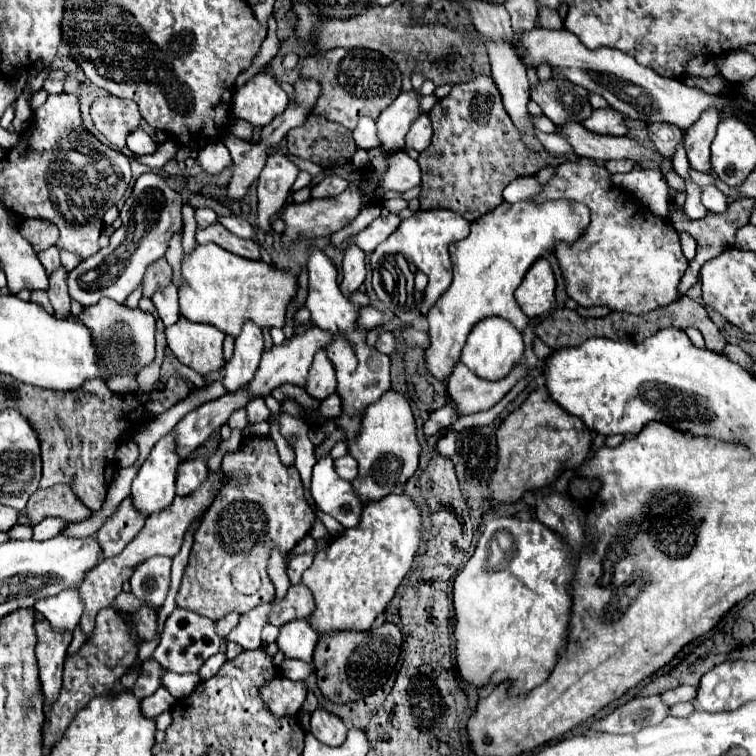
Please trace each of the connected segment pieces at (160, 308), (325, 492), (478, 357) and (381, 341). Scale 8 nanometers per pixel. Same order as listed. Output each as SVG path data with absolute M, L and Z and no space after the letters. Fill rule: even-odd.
M167 285L167 289L159 289L151 295L151 301L157 309L159 319L165 327L173 325L179 319L179 303L177 303L177 287Z
M325 457L321 461L315 463L313 467L313 479L311 479L311 495L315 499L315 505L317 509L321 509L323 513L335 517L343 527L357 527L359 525L359 519L361 519L361 505L359 505L359 499L357 495L353 493L351 489L351 483L341 479L335 469L333 469L333 461L331 457Z
M487 317L487 319L479 321L475 325L475 329L471 329L471 333L467 337L467 343L463 347L461 361L477 377L487 379L487 381L497 381L497 379L507 377L507 373L519 363L521 355L523 355L523 337L521 337L521 333L501 317Z
M379 333L379 337L377 337L377 343L375 343L375 349L377 351L381 351L381 353L385 353L385 355L389 355L389 353L393 353L393 349L395 349L395 343L393 343L393 335L391 333Z

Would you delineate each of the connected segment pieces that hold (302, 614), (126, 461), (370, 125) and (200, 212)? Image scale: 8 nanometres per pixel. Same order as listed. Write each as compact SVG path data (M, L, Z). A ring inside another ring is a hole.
M303 583L291 585L283 599L273 601L273 607L269 613L269 623L275 627L281 627L293 619L309 617L309 613L313 609L315 609L315 601L311 597L311 591Z
M123 441L117 449L117 465L119 467L131 467L139 457L139 449L137 449L137 443L135 441Z
M361 117L357 127L353 129L353 139L355 139L357 147L361 147L361 149L375 149L375 147L379 147L375 121L369 119L369 117Z
M199 207L199 209L195 209L195 219L197 219L197 225L199 225L201 229L205 229L205 227L209 227L211 223L217 221L217 215L215 215L215 211L209 209L209 207Z

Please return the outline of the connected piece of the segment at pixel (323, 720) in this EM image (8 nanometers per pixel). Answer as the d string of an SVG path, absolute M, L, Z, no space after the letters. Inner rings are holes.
M315 709L311 713L311 733L321 743L325 743L329 747L337 747L345 741L347 727L337 715L333 715L325 709Z

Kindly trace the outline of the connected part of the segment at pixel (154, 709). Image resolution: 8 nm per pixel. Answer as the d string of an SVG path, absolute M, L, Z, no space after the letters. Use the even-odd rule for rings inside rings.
M159 687L153 695L141 699L141 713L143 713L147 719L153 719L153 717L157 717L159 713L169 711L169 709L173 707L173 703L175 703L175 699L169 695L169 691L163 689L163 687Z

